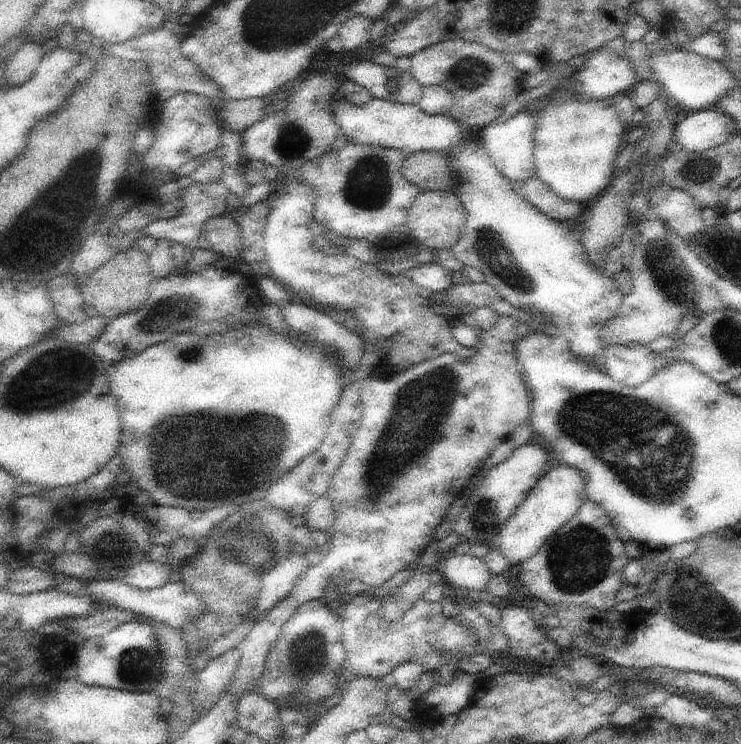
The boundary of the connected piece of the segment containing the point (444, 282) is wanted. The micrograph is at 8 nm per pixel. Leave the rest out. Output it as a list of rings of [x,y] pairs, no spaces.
[[[424,263],[423,266],[412,268],[404,272],[406,278],[410,278],[414,284],[422,286],[434,296],[441,296],[454,286],[450,276],[450,268],[444,268],[442,264]]]

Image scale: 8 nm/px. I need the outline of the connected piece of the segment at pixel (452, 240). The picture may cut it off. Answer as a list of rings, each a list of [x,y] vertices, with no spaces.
[[[422,191],[414,200],[414,204],[408,209],[408,228],[411,232],[411,239],[419,245],[423,245],[428,249],[448,249],[451,248],[460,240],[460,235],[468,214],[464,204],[453,193],[448,191]]]

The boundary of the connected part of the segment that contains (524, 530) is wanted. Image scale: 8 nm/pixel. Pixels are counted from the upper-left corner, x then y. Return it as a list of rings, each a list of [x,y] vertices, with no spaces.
[[[566,463],[552,465],[544,474],[544,478],[540,478],[540,482],[532,488],[528,498],[500,529],[495,541],[512,568],[518,568],[523,562],[536,556],[544,542],[576,516],[576,512],[587,499],[585,491],[587,482],[580,472],[578,468],[572,468]]]

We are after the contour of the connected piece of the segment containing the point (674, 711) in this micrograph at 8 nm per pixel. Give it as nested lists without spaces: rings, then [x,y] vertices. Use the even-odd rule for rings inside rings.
[[[677,691],[671,692],[664,704],[657,707],[656,716],[664,718],[677,726],[692,726],[702,728],[717,714],[714,708],[704,708]]]

